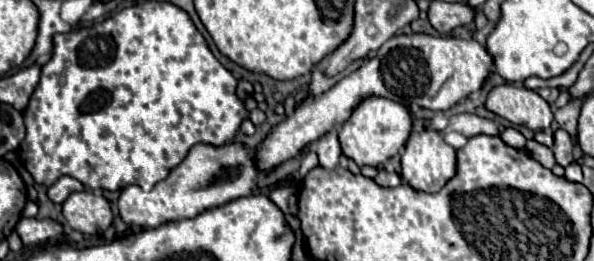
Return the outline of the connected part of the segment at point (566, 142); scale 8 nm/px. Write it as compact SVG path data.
M563 129L555 131L553 153L555 153L557 163L563 165L563 167L567 167L569 163L575 161L575 157L573 157L573 139L571 139L571 135L567 131L563 131Z

